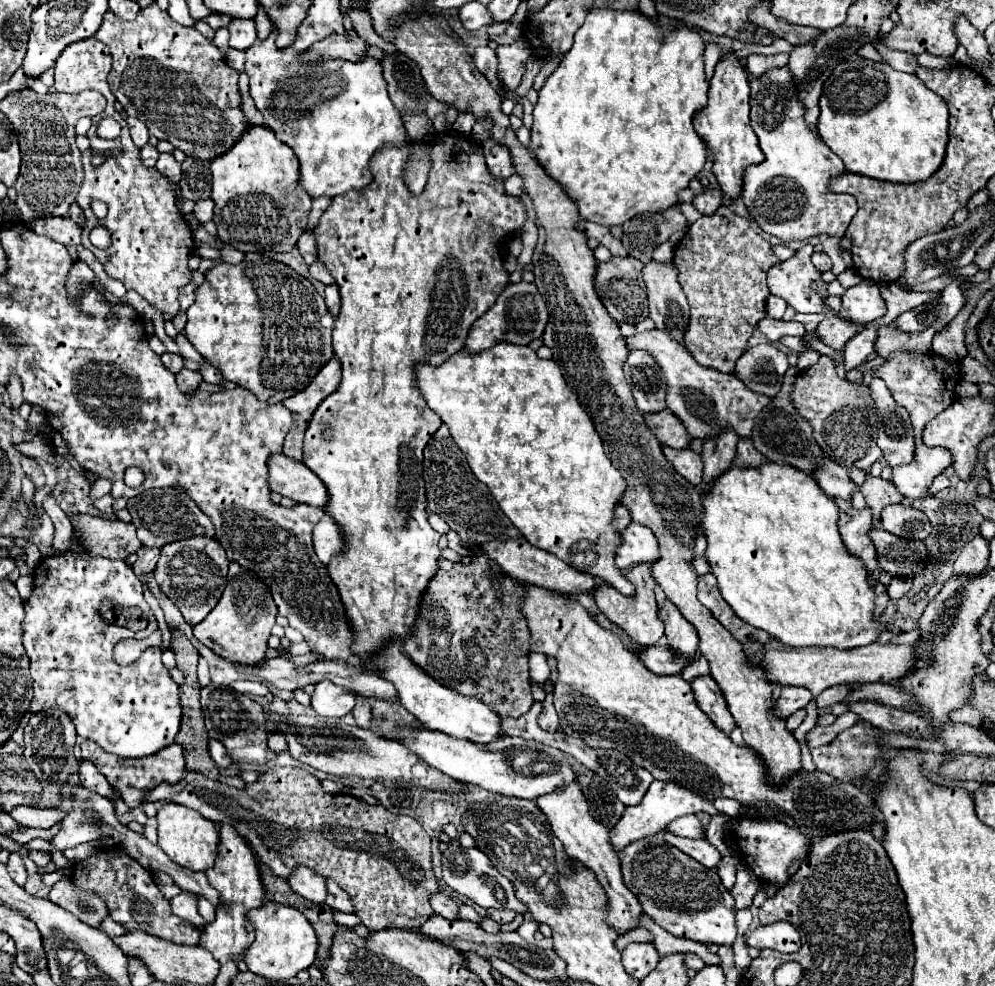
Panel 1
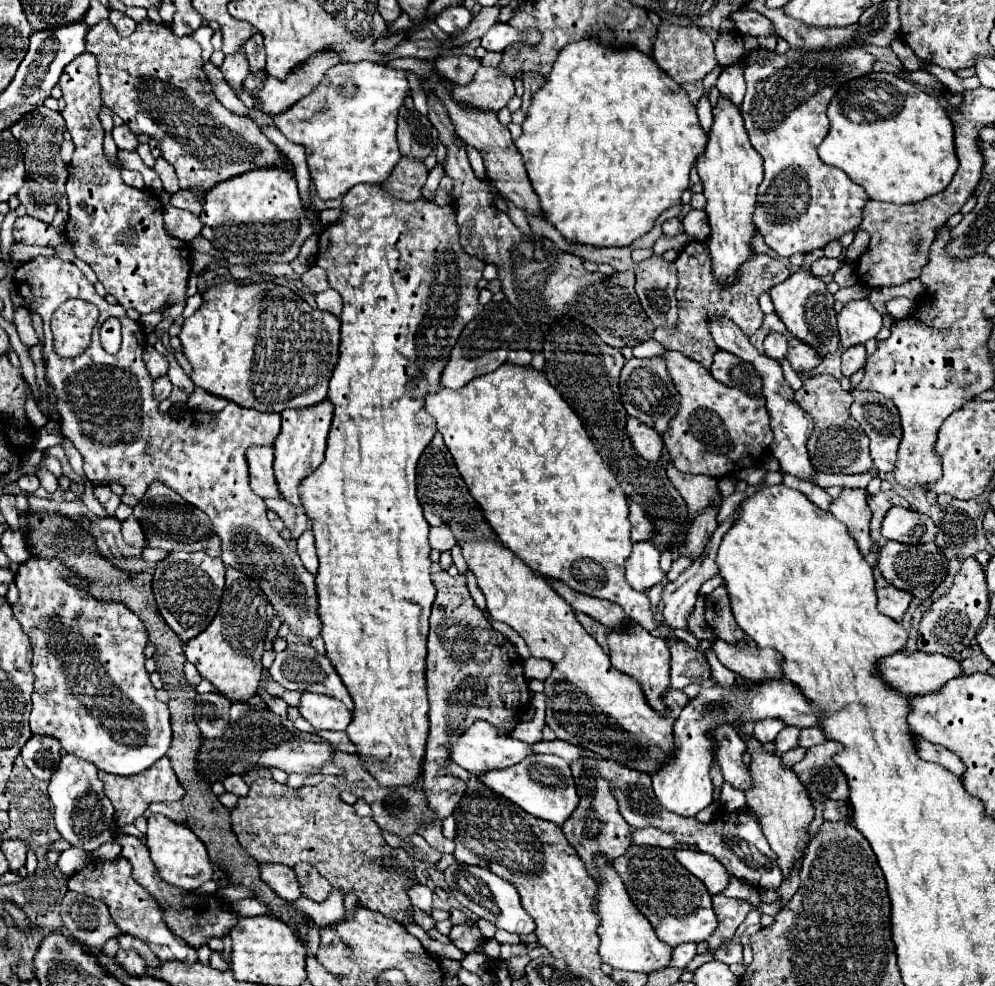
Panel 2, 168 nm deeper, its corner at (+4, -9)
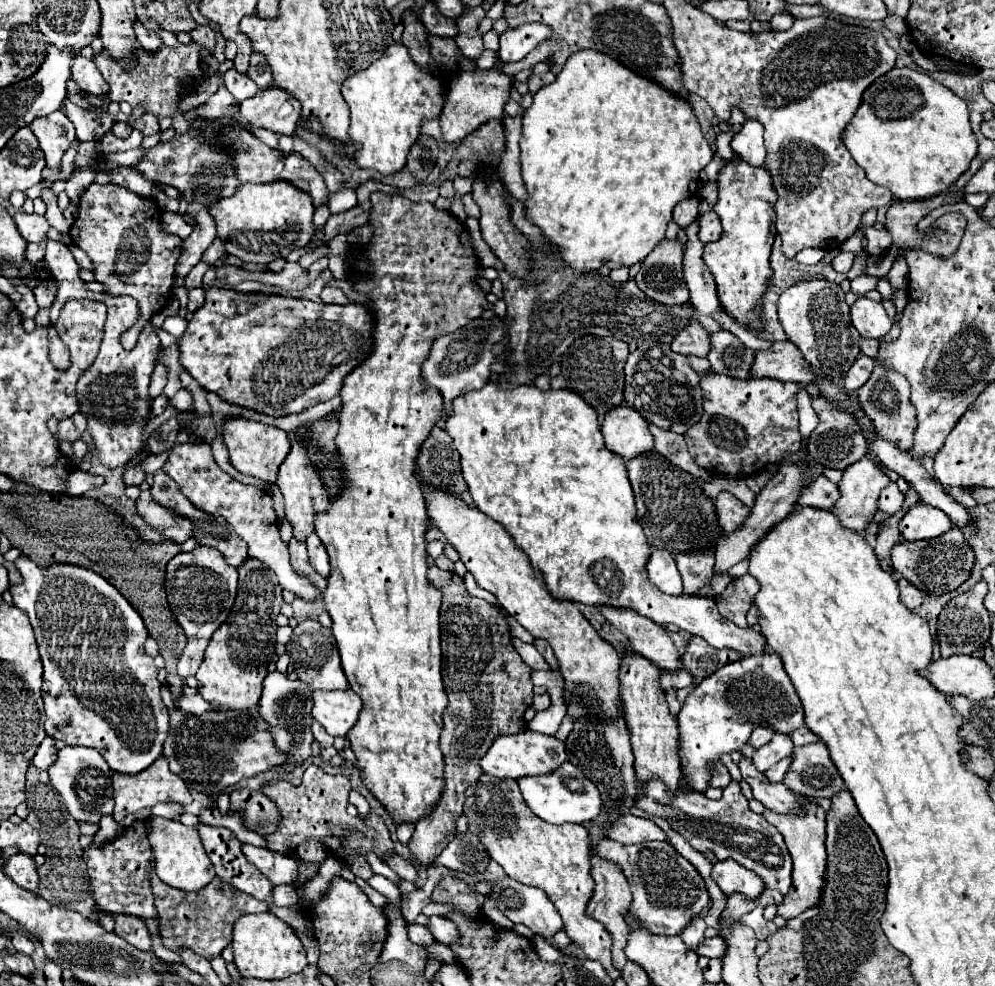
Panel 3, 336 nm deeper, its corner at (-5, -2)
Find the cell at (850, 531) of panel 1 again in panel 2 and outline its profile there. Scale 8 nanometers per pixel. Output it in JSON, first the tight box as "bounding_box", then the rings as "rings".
{"bounding_box":[830,488,870,556],"rings":[[[844,488],[838,498],[830,504],[830,514],[848,526],[848,532],[858,542],[862,556],[870,552],[870,506],[866,502],[866,490],[862,488]]]}

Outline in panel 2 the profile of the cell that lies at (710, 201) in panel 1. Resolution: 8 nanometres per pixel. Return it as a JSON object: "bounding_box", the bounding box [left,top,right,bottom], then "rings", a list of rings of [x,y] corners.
{"bounding_box":[682,210,710,242],"rings":[[[690,210],[686,218],[682,220],[682,224],[684,224],[684,232],[694,240],[704,242],[710,234],[710,226],[708,226],[708,218],[704,210]]]}

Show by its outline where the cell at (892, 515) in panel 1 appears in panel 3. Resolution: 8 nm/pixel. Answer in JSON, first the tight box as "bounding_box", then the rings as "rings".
{"bounding_box":[899,503,951,541],"rings":[[[925,503],[913,505],[899,523],[899,531],[907,541],[933,539],[947,533],[949,529],[951,519],[947,519],[947,515],[941,509]]]}

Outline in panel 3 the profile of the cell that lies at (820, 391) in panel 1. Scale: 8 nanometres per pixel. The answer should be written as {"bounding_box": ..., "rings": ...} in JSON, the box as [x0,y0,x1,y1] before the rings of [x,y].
{"bounding_box":[807,395,867,471],"rings":[[[823,395],[813,397],[813,409],[819,415],[819,425],[811,433],[809,445],[807,445],[811,459],[815,459],[823,467],[843,471],[851,463],[857,463],[859,459],[867,457],[867,441],[865,441],[863,433],[859,431],[859,425],[855,423],[855,419],[851,419],[851,415],[847,415],[847,411],[839,411],[839,407],[831,407],[831,403],[827,403],[827,399],[823,399]]]}

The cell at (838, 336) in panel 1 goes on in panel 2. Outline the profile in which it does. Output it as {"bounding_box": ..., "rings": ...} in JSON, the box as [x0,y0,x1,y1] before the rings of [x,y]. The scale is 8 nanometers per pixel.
{"bounding_box":[786,338,820,372],"rings":[[[796,338],[788,340],[788,352],[786,352],[786,360],[790,362],[794,372],[810,372],[812,368],[816,368],[820,364],[820,358],[814,350],[810,350],[808,346],[802,346],[802,342],[796,342]]]}

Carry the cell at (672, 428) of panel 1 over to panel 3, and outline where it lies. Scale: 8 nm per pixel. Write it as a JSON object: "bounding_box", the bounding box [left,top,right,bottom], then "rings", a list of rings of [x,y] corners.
{"bounding_box":[601,407,655,461],"rings":[[[617,407],[605,415],[601,425],[607,449],[621,455],[625,461],[653,451],[655,439],[649,431],[649,421],[633,407]]]}

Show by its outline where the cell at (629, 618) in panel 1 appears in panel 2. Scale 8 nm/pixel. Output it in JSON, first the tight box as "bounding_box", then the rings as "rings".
{"bounding_box":[608,624,670,714],"rings":[[[632,624],[634,630],[630,634],[618,634],[618,630],[608,632],[608,646],[610,646],[610,660],[616,670],[622,674],[628,674],[630,678],[638,680],[646,702],[658,710],[660,714],[670,714],[670,710],[664,704],[664,696],[670,690],[670,652],[668,644],[662,638],[650,636],[650,632],[642,630],[642,626]]]}

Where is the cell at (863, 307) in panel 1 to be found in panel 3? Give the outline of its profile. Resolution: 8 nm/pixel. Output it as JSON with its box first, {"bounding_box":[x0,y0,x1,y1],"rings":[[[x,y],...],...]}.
{"bounding_box":[851,297,893,337],"rings":[[[859,297],[851,305],[851,321],[861,337],[883,337],[893,321],[887,317],[883,305],[879,301],[871,301],[867,297]]]}

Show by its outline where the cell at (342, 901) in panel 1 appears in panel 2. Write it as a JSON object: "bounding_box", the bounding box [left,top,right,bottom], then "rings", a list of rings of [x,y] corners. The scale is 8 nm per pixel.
{"bounding_box":[294,864,332,902],"rings":[[[298,864],[298,866],[294,866],[294,872],[300,882],[302,896],[306,896],[314,902],[324,902],[328,898],[328,892],[332,890],[332,886],[326,882],[326,878],[322,878],[322,874],[314,866]]]}

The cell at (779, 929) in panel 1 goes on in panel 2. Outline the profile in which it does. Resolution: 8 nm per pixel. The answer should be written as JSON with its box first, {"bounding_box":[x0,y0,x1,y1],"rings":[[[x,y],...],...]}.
{"bounding_box":[714,944,742,964],"rings":[[[722,944],[716,952],[714,952],[714,960],[720,960],[724,964],[734,964],[734,962],[742,962],[742,944]]]}

